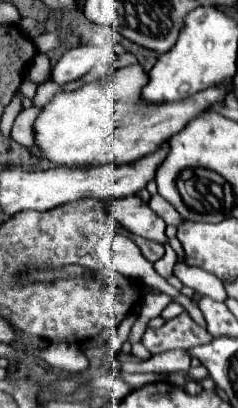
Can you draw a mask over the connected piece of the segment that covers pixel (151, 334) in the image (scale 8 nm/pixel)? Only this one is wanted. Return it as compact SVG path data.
M187 312L169 320L161 328L147 328L143 336L143 344L151 354L167 352L173 348L191 350L193 346L209 344L211 340L213 336L203 326L195 324Z

